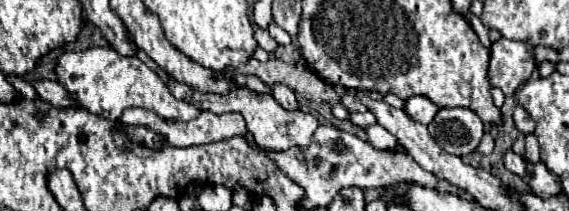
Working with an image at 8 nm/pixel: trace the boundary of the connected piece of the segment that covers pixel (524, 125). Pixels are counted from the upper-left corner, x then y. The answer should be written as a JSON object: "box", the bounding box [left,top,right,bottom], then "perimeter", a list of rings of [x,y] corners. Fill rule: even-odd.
{"box":[514,105,534,135],"perimeter":[[[516,105],[516,109],[514,109],[514,123],[516,123],[518,131],[522,131],[524,135],[534,131],[534,121],[530,119],[530,113],[522,105]]]}

